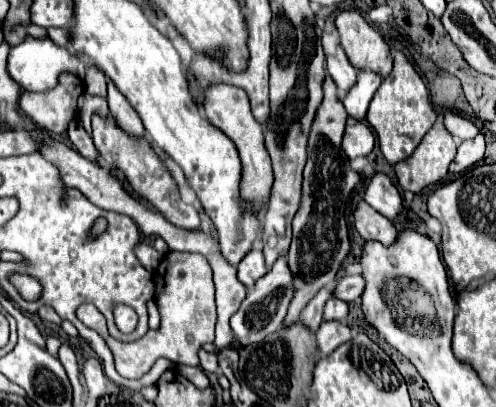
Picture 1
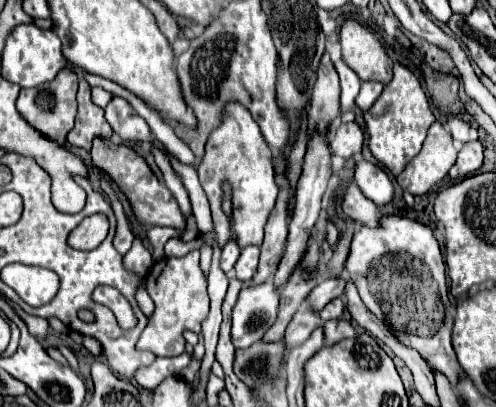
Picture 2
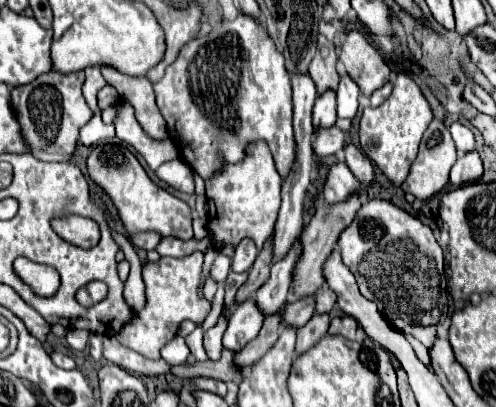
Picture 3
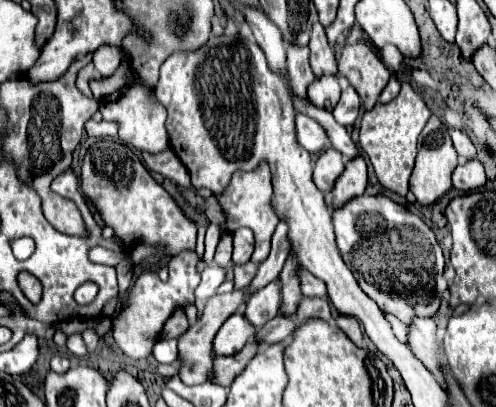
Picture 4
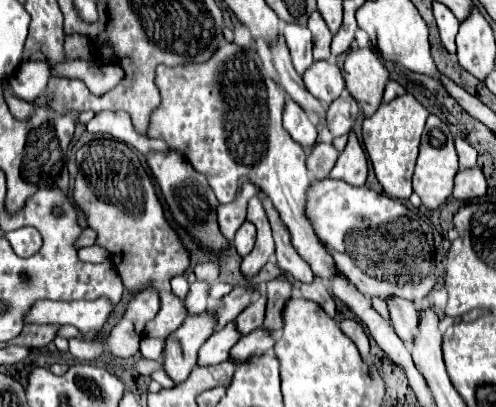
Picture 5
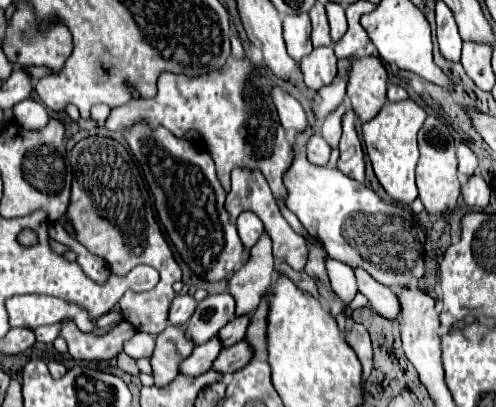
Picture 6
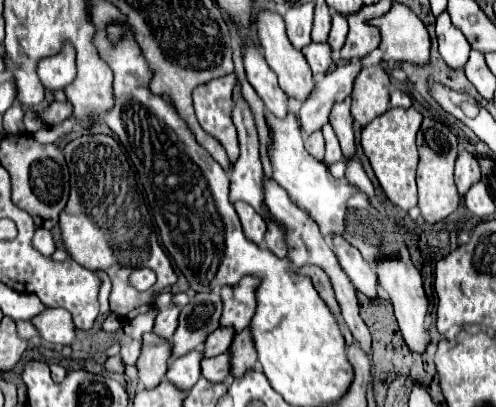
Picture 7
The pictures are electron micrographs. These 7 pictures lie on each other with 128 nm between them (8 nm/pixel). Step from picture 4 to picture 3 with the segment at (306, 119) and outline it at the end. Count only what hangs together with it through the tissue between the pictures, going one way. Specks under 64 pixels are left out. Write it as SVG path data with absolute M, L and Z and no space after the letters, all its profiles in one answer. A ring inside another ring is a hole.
M332 126L332 128L316 132L316 140L314 140L312 148L318 156L334 156L344 150L346 142L350 142L348 132L340 130L338 126Z

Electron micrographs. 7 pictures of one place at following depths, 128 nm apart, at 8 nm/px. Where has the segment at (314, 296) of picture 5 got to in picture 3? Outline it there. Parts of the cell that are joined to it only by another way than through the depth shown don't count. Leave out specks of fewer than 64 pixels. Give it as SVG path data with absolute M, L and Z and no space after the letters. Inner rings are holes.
M314 314L312 320L298 330L296 354L306 352L306 348L310 348L312 344L316 344L316 340L324 338L326 332L328 332L328 326L330 326L330 316L328 314L324 314L324 316L322 314Z

